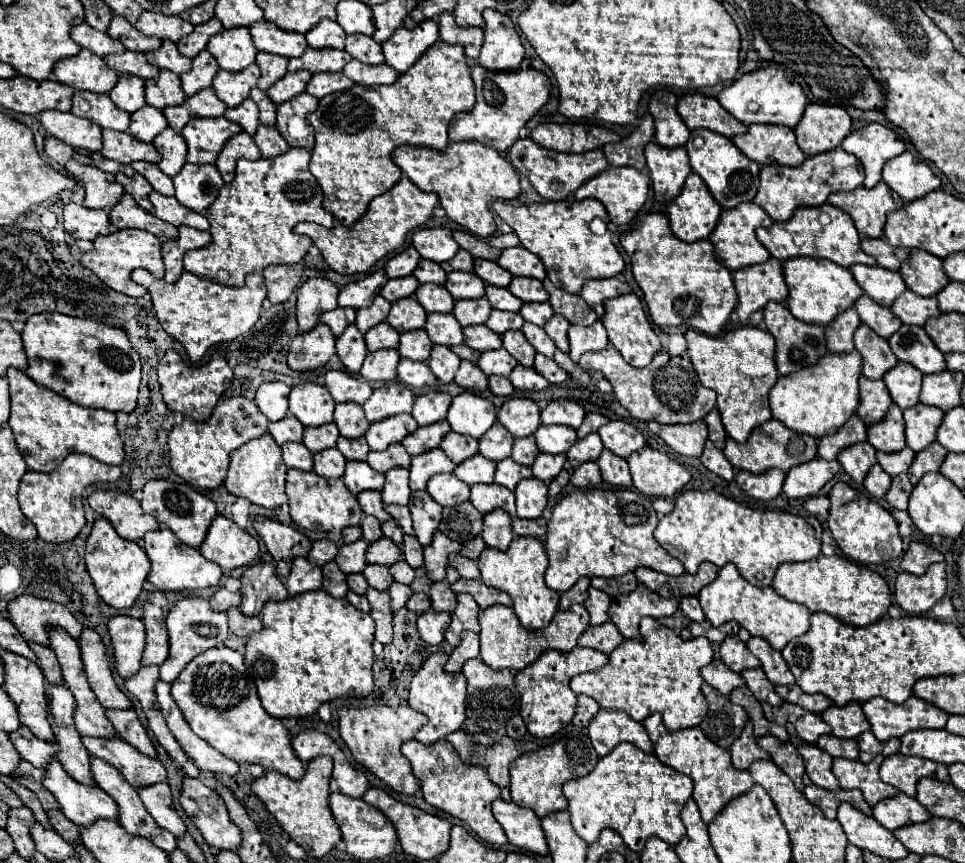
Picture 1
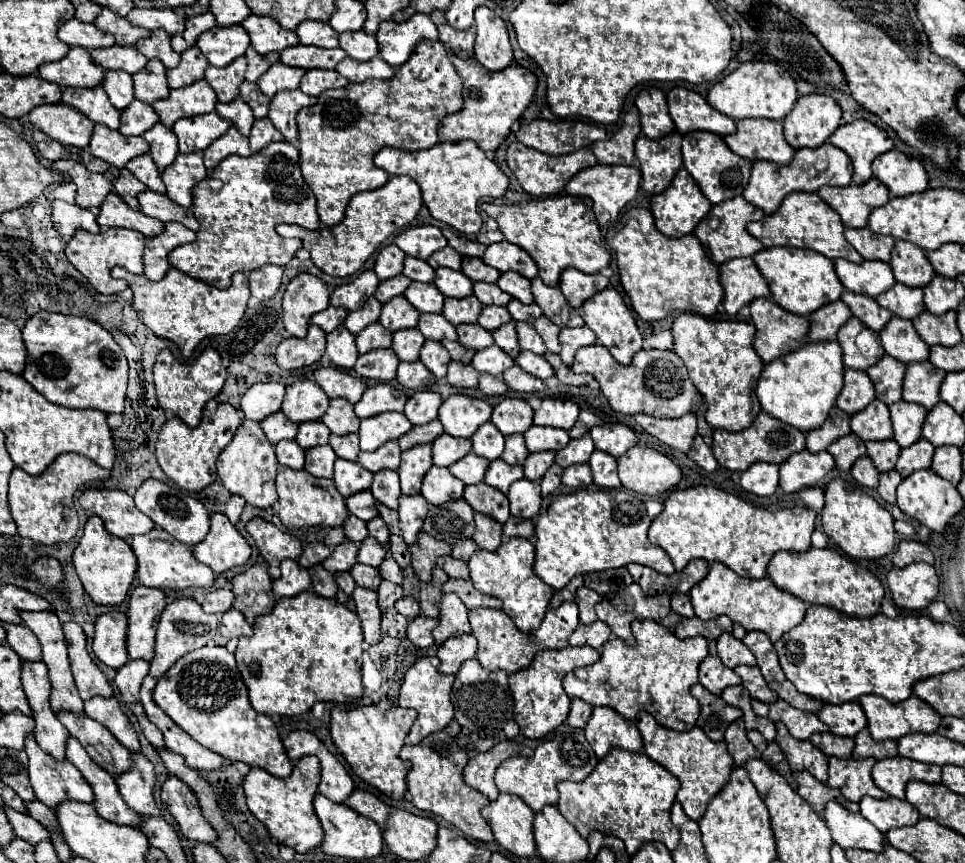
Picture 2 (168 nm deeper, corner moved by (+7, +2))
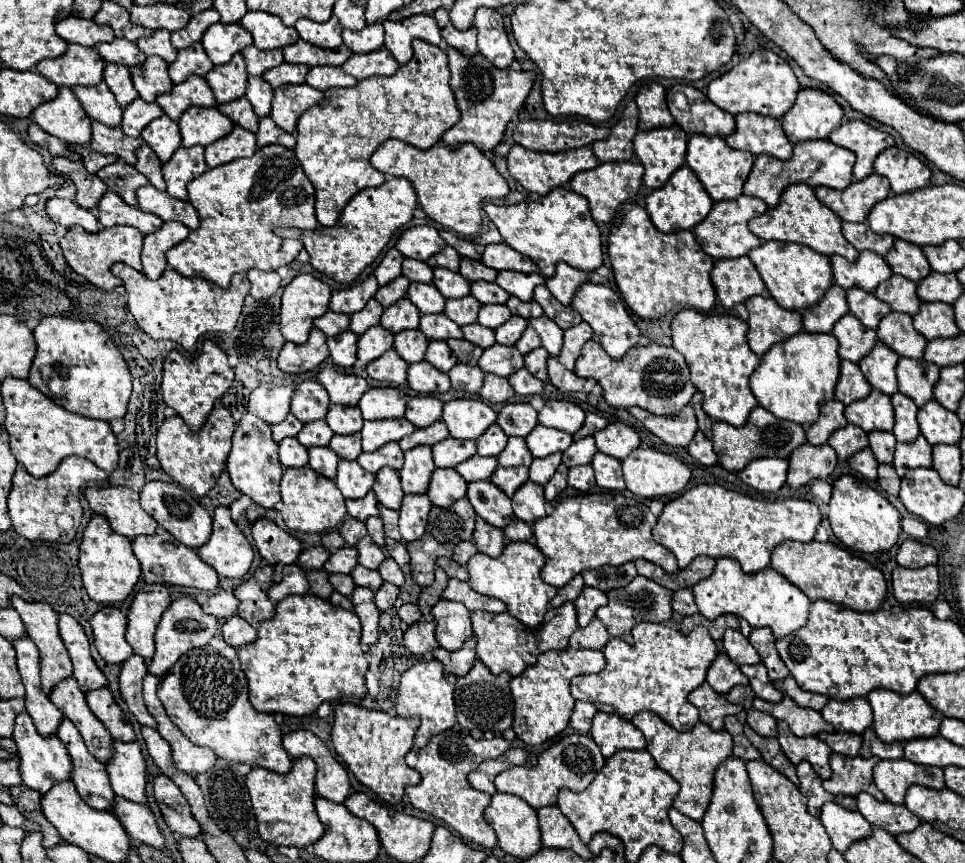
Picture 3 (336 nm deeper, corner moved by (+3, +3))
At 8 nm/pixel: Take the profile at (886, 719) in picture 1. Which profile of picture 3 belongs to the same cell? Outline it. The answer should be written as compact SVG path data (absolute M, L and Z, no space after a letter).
M874 690L866 696L866 700L870 702L872 710L874 710L874 724L872 728L876 730L876 736L882 742L906 742L912 738L926 738L926 736L936 736L942 724L942 712L930 708L930 704L926 702L926 698L920 692L912 692L910 696L902 696L890 690Z

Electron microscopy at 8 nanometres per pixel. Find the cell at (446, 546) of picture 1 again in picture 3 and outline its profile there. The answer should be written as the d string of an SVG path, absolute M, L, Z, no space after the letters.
M424 534L422 538L410 542L408 554L410 554L410 568L412 568L414 582L420 586L430 586L434 582L436 560L440 556L450 558L452 552L454 552L454 548L450 544L440 544L430 534Z

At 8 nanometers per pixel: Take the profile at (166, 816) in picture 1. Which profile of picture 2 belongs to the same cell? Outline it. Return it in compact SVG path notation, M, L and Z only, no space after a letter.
M132 753L132 767L116 777L122 799L140 815L160 815L152 795L154 781L154 765L142 753Z

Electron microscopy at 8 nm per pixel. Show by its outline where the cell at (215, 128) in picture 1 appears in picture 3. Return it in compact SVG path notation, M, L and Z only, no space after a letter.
M192 106L186 114L182 114L178 126L182 132L182 146L192 148L196 144L210 146L212 142L224 138L234 128L234 122L224 116L216 106Z

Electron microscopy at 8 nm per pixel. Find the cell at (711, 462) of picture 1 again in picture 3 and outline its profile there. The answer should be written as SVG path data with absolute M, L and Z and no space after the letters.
M700 430L696 432L694 440L688 444L686 450L690 452L692 458L696 458L696 460L698 460L700 464L704 464L704 466L714 466L714 464L718 462L716 454L714 454L714 450L712 450L712 442L710 442Z

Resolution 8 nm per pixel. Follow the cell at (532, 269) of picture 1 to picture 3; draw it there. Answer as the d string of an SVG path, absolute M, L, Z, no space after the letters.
M500 242L486 246L486 252L482 256L482 262L494 270L516 270L524 274L538 272L538 266L532 262L532 258L526 258L524 254L516 252L512 246Z

